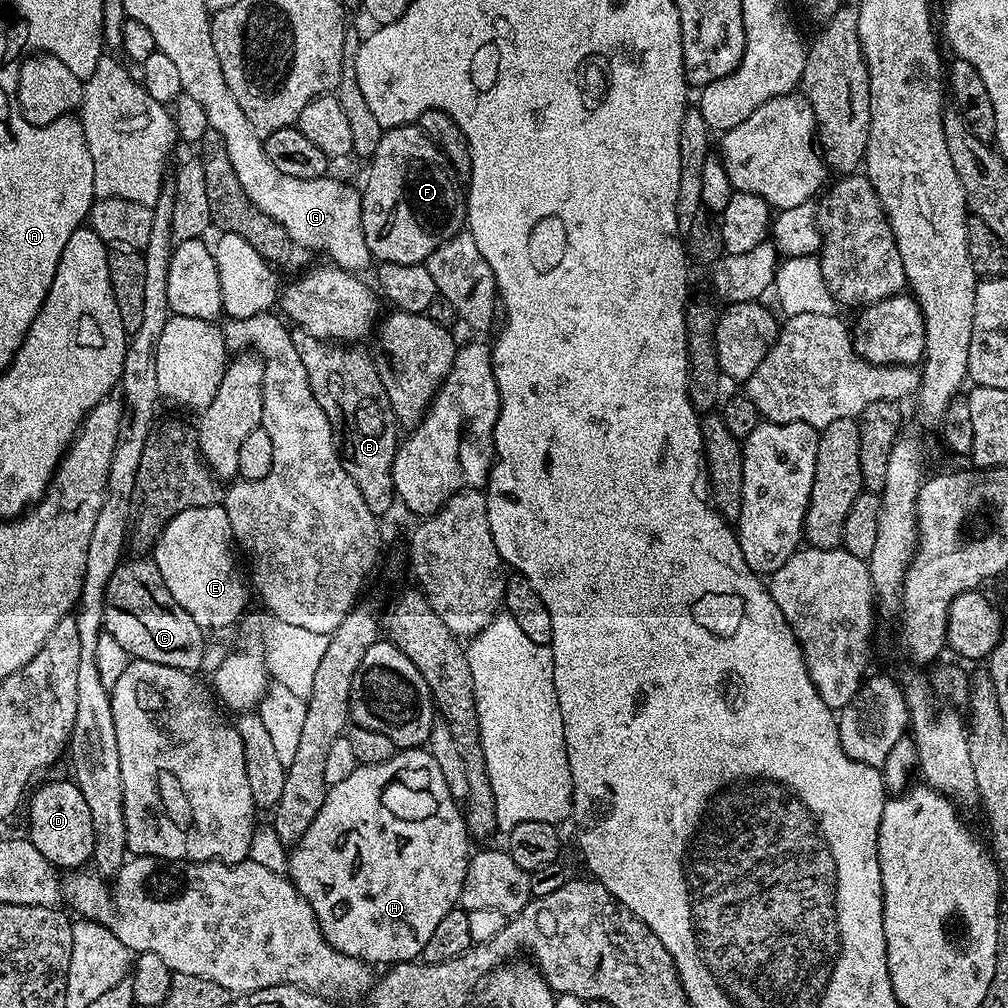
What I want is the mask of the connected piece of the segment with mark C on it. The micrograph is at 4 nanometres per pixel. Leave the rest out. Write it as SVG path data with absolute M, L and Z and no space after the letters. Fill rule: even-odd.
M131 558L125 559L114 570L114 574L110 574L110 582L106 582L106 598L104 599L104 631L107 636L114 638L114 642L118 642L118 646L122 646L122 650L128 652L129 657L133 660L145 660L146 662L158 662L162 666L170 666L174 670L182 670L193 674L199 673L199 668L204 664L204 636L205 629L198 626L198 622L194 622L194 618L190 618L190 614L186 614L186 610L182 610L182 606L178 606L178 602L174 602L174 594L170 594L170 590L166 590L166 582L162 582L162 574L158 570L155 559L152 558Z

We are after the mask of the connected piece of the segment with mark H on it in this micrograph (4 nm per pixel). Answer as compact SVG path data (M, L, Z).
M423 747L405 748L397 751L396 755L390 758L390 762L378 762L378 766L365 764L357 766L354 774L350 774L350 778L345 778L342 782L329 787L326 798L322 802L322 808L318 810L314 822L310 822L310 830L306 830L306 834L302 834L299 842L287 853L286 875L292 881L292 885L300 891L302 898L310 902L318 926L326 942L330 942L334 950L363 960L369 966L403 964L415 961L423 953L426 941L430 938L430 934L434 934L438 922L442 922L443 916L450 909L459 905L462 882L466 878L468 869L470 855L468 843L470 843L470 837L464 821L464 813L461 805L450 794L446 781L442 778L442 770L438 767L438 762L434 762L434 758Z

